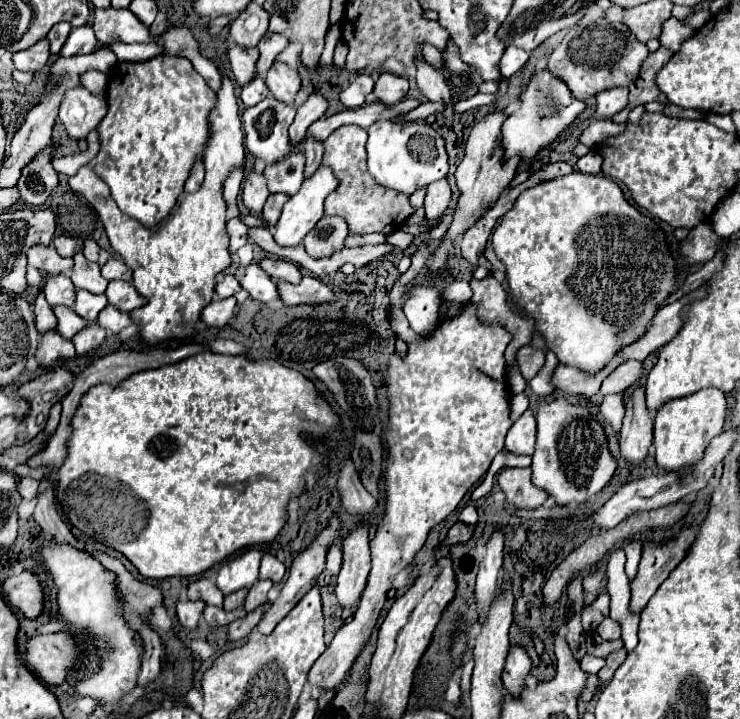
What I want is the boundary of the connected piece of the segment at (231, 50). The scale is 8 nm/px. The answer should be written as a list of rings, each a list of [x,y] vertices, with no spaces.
[[[228,42],[228,62],[230,62],[230,70],[234,80],[244,86],[246,82],[252,80],[252,76],[256,74],[256,58],[258,58],[258,48],[240,48],[234,42]]]

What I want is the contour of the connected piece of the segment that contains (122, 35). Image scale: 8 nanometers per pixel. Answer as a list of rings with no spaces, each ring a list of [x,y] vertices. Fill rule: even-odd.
[[[94,10],[94,34],[102,44],[110,42],[152,42],[162,44],[162,36],[152,36],[150,26],[140,24],[130,10]]]

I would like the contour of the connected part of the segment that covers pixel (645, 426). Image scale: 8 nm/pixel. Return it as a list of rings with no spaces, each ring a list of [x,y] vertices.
[[[634,384],[628,388],[626,400],[626,416],[620,432],[620,452],[630,466],[640,466],[648,458],[648,450],[652,446],[652,414],[644,404],[644,388]]]

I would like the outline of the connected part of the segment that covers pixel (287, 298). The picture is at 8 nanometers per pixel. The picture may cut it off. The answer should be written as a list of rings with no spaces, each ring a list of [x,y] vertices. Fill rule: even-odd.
[[[304,276],[300,284],[290,284],[290,282],[278,282],[278,290],[280,290],[280,298],[286,304],[326,304],[326,302],[334,302],[336,294],[334,290],[320,282],[314,276]]]

